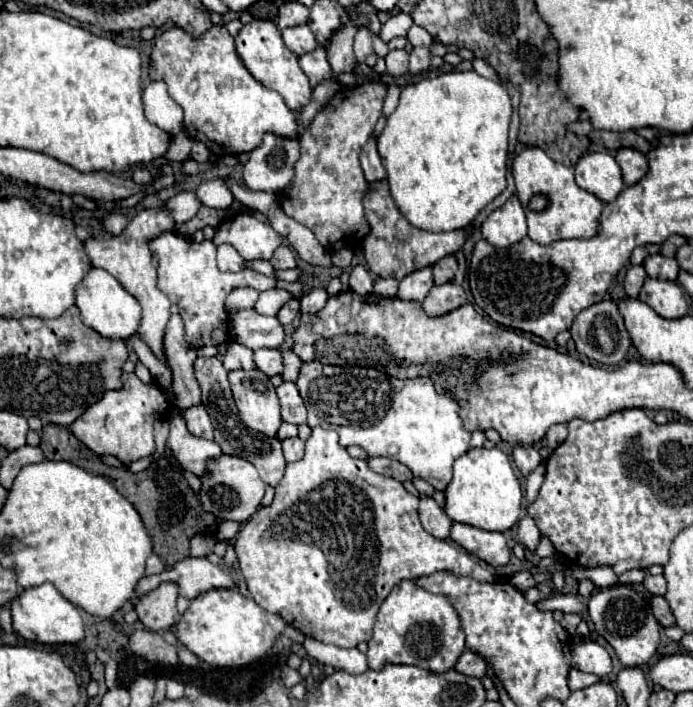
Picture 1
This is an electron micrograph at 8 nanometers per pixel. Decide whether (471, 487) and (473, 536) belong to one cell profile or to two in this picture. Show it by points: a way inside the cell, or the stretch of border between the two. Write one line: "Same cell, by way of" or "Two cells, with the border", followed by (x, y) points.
Two cells, with the border (453, 521), (458, 521), (459, 523), (467, 523), (467, 525), (479, 527), (479, 529), (484, 529), (485, 531), (504, 532), (506, 534)

